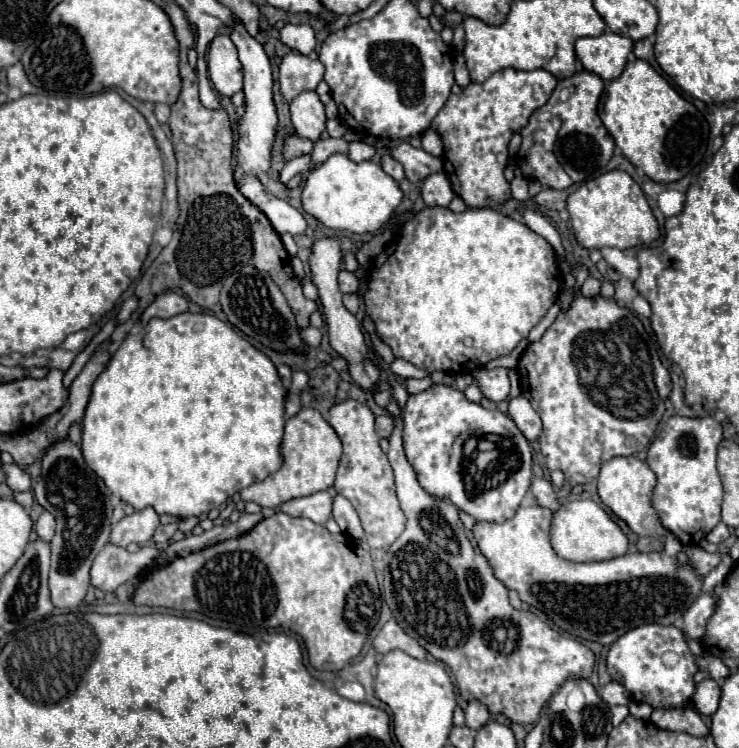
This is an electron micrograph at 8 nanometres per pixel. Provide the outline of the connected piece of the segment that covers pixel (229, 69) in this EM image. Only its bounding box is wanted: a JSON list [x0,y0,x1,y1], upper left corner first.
[208,35,242,97]

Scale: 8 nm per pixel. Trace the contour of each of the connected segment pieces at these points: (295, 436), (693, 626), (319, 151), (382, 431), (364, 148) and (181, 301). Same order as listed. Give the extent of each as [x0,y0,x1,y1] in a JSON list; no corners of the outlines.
[[240,409,342,507],[684,593,718,639],[310,137,348,165],[376,415,394,439],[348,141,376,163],[142,291,188,325]]

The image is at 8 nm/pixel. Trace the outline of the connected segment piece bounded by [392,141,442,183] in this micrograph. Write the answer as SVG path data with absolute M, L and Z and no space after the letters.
M408 141L398 143L398 147L392 149L392 157L404 165L406 179L410 183L420 183L428 175L442 171L442 159L440 157L430 155L424 149L416 149Z

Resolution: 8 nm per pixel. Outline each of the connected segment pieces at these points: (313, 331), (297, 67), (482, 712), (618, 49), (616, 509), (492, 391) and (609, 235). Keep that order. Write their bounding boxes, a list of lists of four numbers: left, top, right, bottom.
[[300,327,322,347],[280,53,324,101],[464,701,490,731],[576,33,634,81],[598,457,668,537],[472,367,510,403],[568,171,660,249]]

